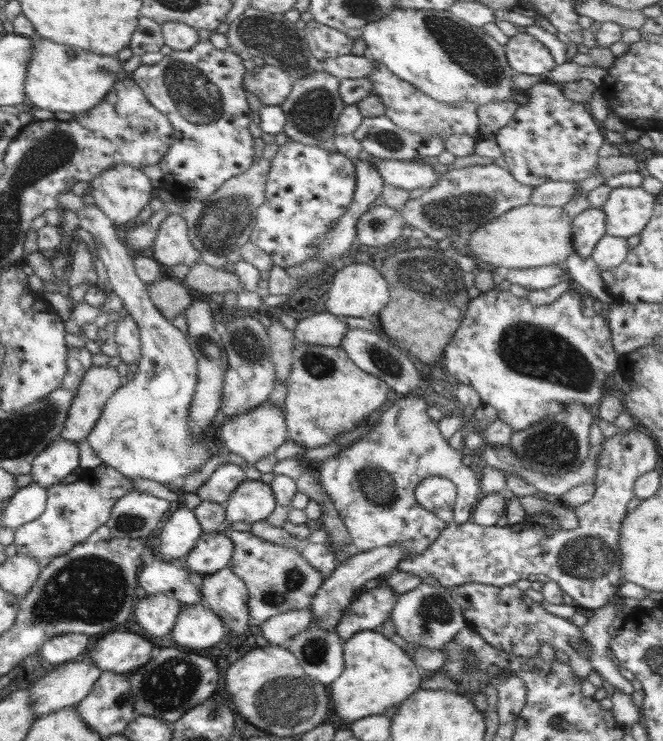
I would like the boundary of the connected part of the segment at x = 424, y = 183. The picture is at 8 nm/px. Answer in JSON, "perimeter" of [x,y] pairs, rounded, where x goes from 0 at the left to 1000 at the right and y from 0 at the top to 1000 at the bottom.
{"perimeter":[[[557,213],[563,216],[564,224],[567,224],[567,229],[576,238],[581,248],[606,252],[617,259],[626,254],[644,256],[661,242],[661,235],[652,224],[640,219],[630,219],[630,216]]]}

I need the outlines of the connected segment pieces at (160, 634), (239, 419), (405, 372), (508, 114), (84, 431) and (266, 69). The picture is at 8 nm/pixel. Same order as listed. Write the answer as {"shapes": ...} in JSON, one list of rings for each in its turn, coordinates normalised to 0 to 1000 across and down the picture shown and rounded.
{"shapes":[[[[259,799],[222,802],[216,807],[205,808],[199,834],[205,834],[211,856],[238,866],[250,864],[250,858],[258,856],[275,821],[276,816],[259,804]]],[[[404,541],[373,559],[360,560],[350,565],[333,564],[329,568],[332,571],[330,586],[339,609],[345,614],[356,613],[359,618],[368,618],[374,628],[383,628],[394,618],[413,614],[418,605],[428,599],[433,587],[427,561],[427,553],[416,551]]],[[[528,443],[525,448],[519,449],[522,453],[513,468],[525,476],[525,482],[537,490],[540,497],[578,513],[596,530],[609,533],[627,530],[637,516],[643,513],[640,506],[624,495],[624,490],[615,484],[614,475],[600,472],[597,466],[585,464],[567,449],[546,445],[546,443]]],[[[777,136],[739,138],[719,147],[722,186],[745,186],[751,174],[765,170],[781,146]]],[[[139,493],[133,497],[112,534],[92,591],[115,599],[127,595],[183,518],[175,495]]],[[[400,86],[370,94],[367,119],[389,131],[397,142],[424,142],[439,123],[440,107],[425,92]]]]}

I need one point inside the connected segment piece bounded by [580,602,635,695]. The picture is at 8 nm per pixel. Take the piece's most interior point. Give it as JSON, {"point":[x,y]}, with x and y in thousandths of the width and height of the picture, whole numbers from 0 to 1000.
{"point":[899,853]}

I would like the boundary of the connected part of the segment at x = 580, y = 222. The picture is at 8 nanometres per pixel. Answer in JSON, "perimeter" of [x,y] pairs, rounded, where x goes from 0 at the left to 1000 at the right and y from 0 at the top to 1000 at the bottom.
{"perimeter":[[[905,281],[881,283],[863,297],[863,331],[878,348],[893,345],[902,325],[916,316],[913,309],[914,290]]]}

